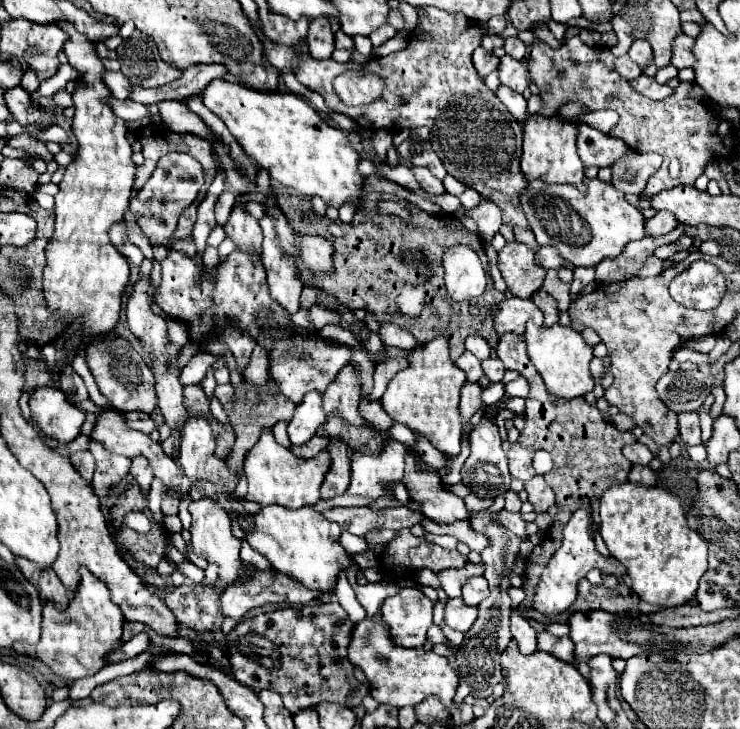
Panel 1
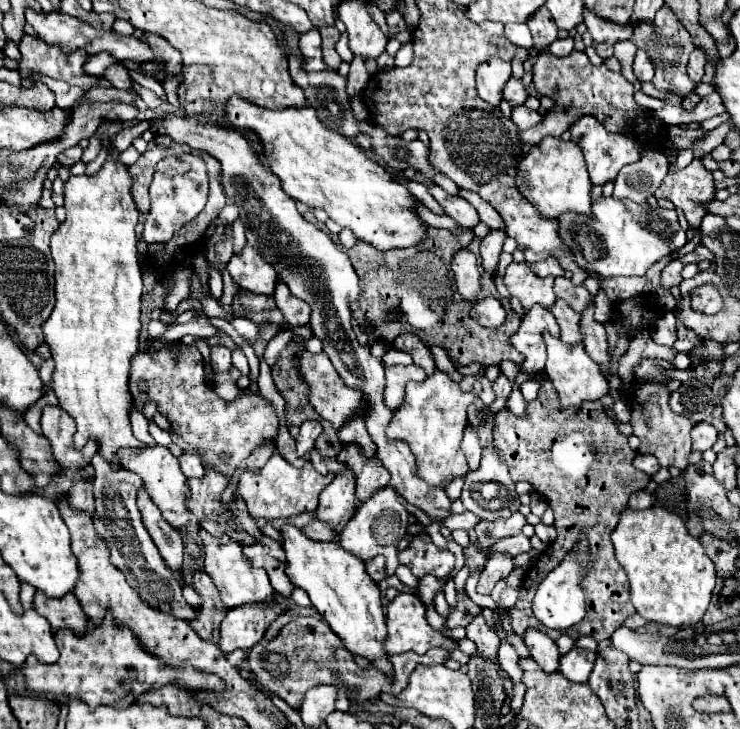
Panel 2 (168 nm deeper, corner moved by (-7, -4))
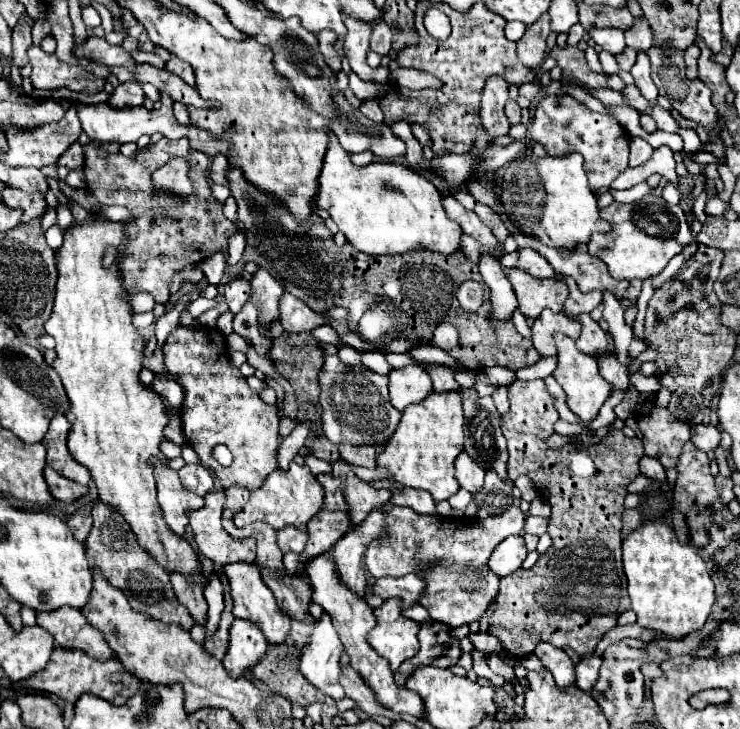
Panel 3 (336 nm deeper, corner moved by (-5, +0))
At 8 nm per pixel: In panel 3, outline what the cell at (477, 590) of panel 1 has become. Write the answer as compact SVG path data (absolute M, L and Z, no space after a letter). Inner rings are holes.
M508 537L504 539L490 555L486 567L488 571L492 571L498 577L506 577L510 573L514 573L516 569L520 569L522 561L526 559L526 547L524 547L524 539L522 537Z

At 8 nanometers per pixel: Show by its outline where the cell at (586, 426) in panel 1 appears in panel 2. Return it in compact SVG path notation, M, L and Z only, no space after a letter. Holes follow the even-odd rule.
M542 379L540 393L542 395L538 395L538 399L526 405L524 417L516 417L514 413L506 411L496 413L494 445L500 453L500 459L508 465L512 481L532 483L532 487L550 503L556 517L554 527L558 529L558 539L540 555L536 567L526 573L518 601L512 609L508 609L510 625L518 637L524 637L528 627L542 629L552 639L562 635L560 631L548 631L546 627L540 627L530 611L530 603L534 589L544 581L546 573L562 563L562 559L578 543L578 537L584 533L590 545L592 561L592 569L580 581L582 591L586 593L586 617L573 627L579 631L566 631L566 635L574 641L580 635L590 635L596 641L610 639L624 619L636 613L628 595L628 579L614 557L610 533L614 531L614 525L618 525L618 517L622 507L628 503L628 497L634 491L646 487L650 477L646 473L638 473L632 467L636 451L628 445L628 437L624 437L616 423L606 415L600 401L584 403L580 409L560 409L558 393L554 393L554 387L548 379Z

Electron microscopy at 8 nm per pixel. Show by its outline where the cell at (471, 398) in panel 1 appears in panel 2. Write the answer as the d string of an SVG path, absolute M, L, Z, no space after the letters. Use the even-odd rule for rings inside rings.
M466 427L466 433L464 433L464 439L462 439L462 451L468 459L468 467L470 471L478 469L480 467L480 455L482 455L482 447L480 447L480 441L478 441L478 435L472 427Z

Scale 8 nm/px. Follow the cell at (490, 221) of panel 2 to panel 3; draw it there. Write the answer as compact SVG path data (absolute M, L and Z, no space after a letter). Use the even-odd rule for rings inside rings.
M476 205L476 209L474 209L476 213L478 213L478 217L490 227L490 231L496 235L496 239L498 241L504 241L506 237L508 237L508 229L504 227L504 223L502 223L502 219L500 219L500 215L496 213L496 211L492 211L490 207L486 207L486 205Z

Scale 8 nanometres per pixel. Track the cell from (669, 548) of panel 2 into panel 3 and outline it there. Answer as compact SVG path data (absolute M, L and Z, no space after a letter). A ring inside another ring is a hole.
M646 521L622 539L624 573L628 579L628 597L644 629L656 629L670 637L684 637L700 629L714 603L714 583L706 571L704 559L692 545L678 541L676 531L664 521Z

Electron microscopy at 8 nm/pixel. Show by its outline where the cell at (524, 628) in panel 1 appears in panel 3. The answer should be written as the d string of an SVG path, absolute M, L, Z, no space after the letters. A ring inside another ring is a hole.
M542 641L542 643L536 645L534 653L544 663L544 667L552 673L552 677L554 677L554 681L556 681L558 687L574 685L574 681L576 681L574 663L570 661L570 657L562 649L558 649L558 647Z

